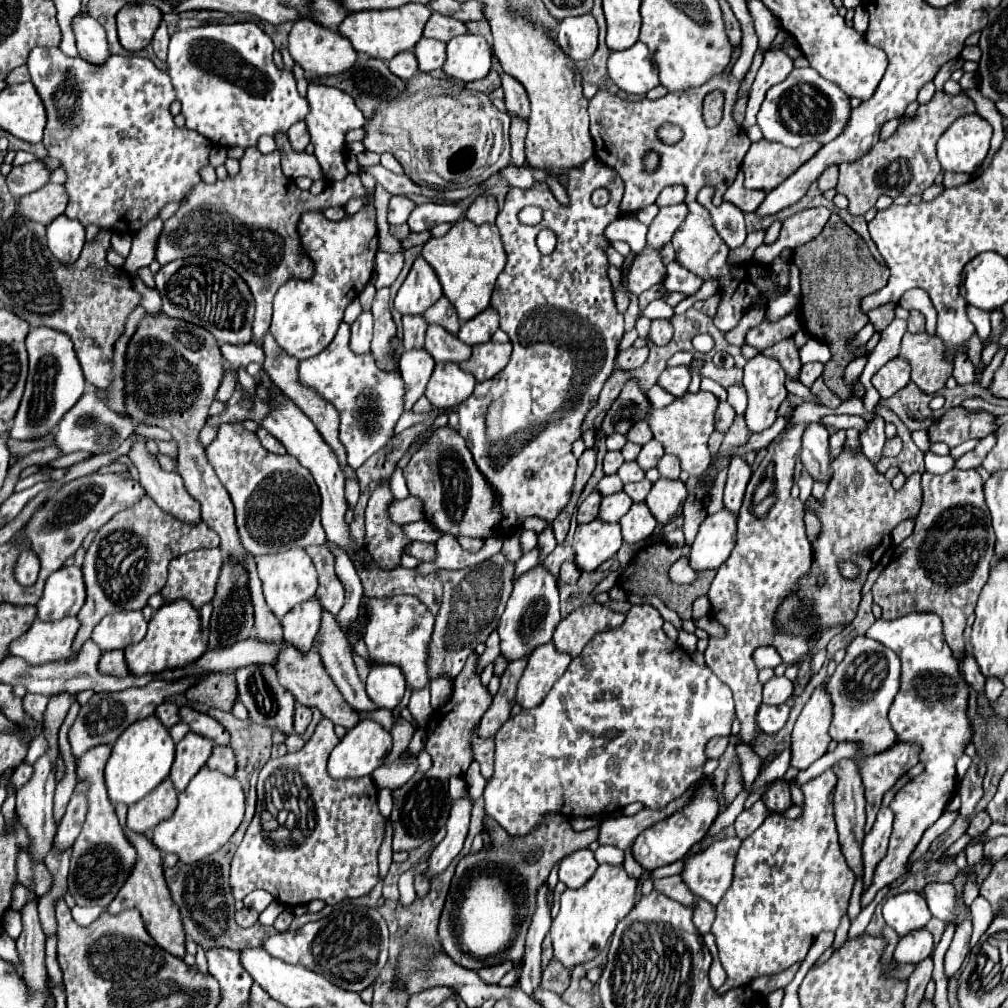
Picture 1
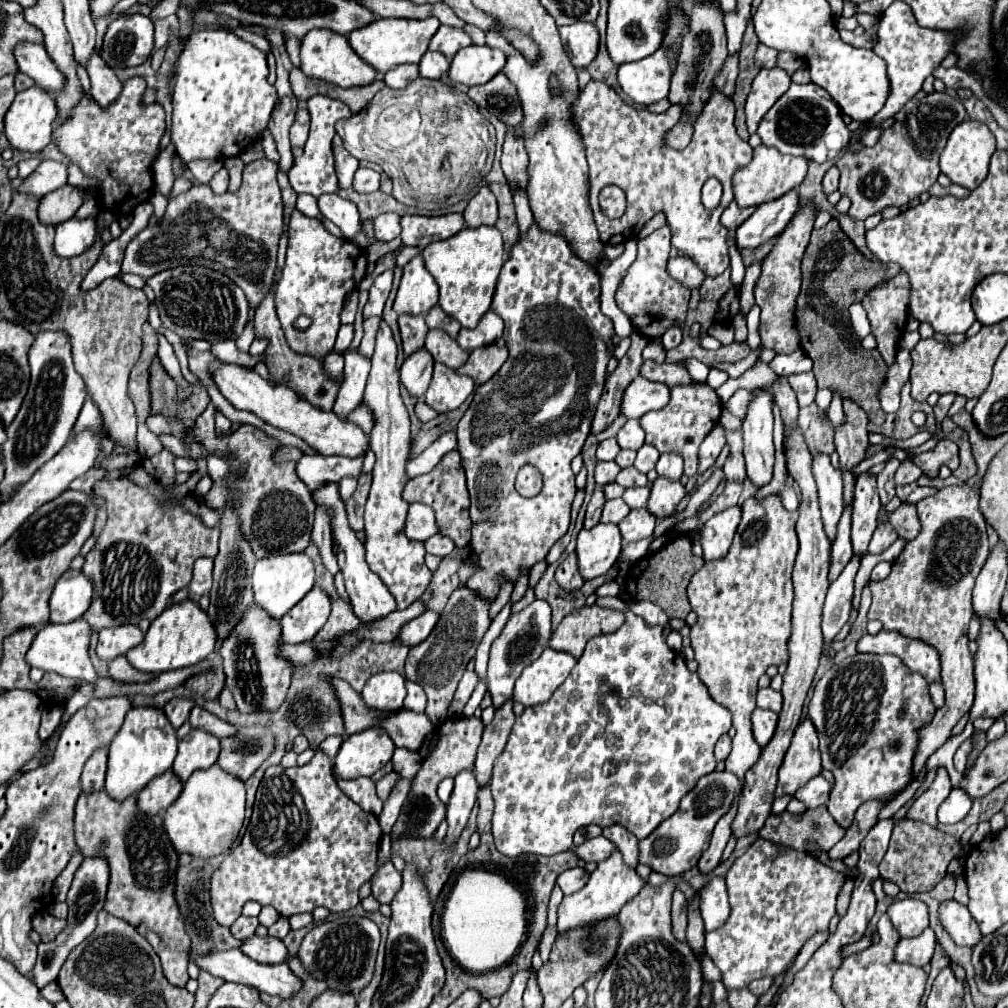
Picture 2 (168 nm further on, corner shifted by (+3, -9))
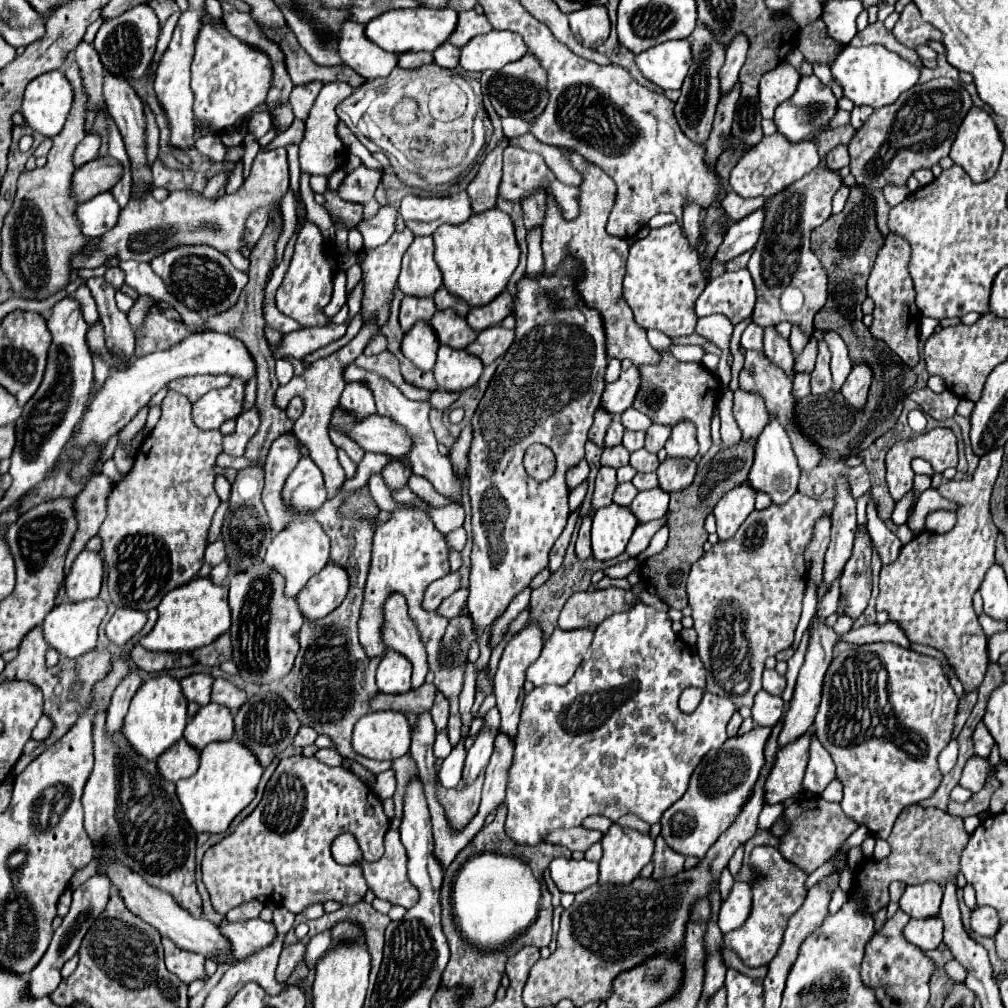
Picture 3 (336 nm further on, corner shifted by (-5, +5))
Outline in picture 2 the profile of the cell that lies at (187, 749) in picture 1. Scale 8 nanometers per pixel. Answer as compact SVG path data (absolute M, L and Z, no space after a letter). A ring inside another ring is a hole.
M192 728L178 742L178 756L174 760L172 770L182 782L186 782L194 770L210 768L212 764L216 764L218 754L220 754L220 738L208 734L202 728Z

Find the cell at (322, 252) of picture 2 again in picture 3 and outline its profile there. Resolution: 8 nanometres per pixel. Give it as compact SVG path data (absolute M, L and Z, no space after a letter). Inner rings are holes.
M306 220L296 246L294 246L294 256L290 262L290 268L282 280L282 286L276 292L276 306L282 314L294 318L302 328L312 328L312 326L328 326L330 318L322 314L322 308L330 302L332 298L332 286L334 286L334 266L338 264L338 258L332 254L332 244L322 236L320 228Z

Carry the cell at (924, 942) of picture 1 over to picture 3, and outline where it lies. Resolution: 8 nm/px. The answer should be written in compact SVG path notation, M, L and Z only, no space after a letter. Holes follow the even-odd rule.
M938 916L926 918L926 920L910 920L910 924L904 928L904 936L910 944L928 952L928 950L938 948L942 942L940 924L942 924L942 920Z

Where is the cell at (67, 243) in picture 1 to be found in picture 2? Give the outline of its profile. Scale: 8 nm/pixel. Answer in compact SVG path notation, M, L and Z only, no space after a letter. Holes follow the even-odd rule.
M96 216L88 218L70 218L56 226L54 250L62 258L72 258L86 252L96 242L98 226Z

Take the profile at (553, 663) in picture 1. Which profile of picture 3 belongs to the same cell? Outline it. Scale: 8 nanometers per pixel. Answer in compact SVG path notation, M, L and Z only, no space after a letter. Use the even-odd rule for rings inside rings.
M556 628L552 636L544 642L542 654L526 670L526 680L534 686L544 684L566 684L576 666L582 662L588 646L592 642L592 630L560 630Z

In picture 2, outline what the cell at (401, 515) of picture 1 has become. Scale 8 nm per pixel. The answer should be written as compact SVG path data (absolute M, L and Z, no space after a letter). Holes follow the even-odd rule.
M410 504L408 510L408 518L406 518L406 534L412 540L428 540L430 536L438 534L438 526L436 526L436 516L434 510L430 506L424 504Z

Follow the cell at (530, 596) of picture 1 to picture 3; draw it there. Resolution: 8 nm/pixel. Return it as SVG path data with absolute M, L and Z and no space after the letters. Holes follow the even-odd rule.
M526 622L526 626L514 634L510 638L510 642L506 644L504 652L502 652L502 658L500 658L500 664L498 664L498 670L496 670L496 676L494 676L494 696L498 700L498 710L502 714L502 724L500 724L500 730L504 734L508 734L510 738L516 736L516 728L518 728L518 722L520 722L520 708L522 708L522 700L524 700L524 674L526 674L526 668L540 656L542 652L542 644L544 644L544 634L542 634L542 628L534 622Z

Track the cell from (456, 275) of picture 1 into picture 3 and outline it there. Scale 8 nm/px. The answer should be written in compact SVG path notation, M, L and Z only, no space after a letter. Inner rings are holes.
M492 208L482 214L472 214L470 220L460 226L440 226L432 234L432 238L436 246L436 262L444 276L444 288L450 294L466 300L468 306L474 308L486 306L500 292L506 290L506 284L520 258L520 248L514 236L514 224L506 212Z

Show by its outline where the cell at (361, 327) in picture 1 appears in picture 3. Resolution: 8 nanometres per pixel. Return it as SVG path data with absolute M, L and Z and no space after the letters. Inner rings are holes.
M346 384L340 396L340 406L348 412L354 412L358 418L376 412L376 404L372 400L372 390L368 388L368 384Z

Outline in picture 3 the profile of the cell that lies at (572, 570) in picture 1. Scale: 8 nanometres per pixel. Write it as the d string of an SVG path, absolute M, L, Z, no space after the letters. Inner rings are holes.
M586 516L582 520L582 526L580 526L580 532L578 532L578 540L576 540L576 556L578 560L588 560L588 556L592 556L592 550L590 550L590 516Z

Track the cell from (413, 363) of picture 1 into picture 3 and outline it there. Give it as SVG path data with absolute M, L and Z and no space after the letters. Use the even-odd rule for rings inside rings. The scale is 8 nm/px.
M424 322L416 324L410 332L406 332L402 340L404 356L422 372L428 372L434 368L438 348L440 348L440 342L436 340L432 326Z

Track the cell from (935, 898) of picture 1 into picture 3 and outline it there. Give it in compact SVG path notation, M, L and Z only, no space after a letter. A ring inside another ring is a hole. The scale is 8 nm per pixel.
M978 906L978 908L972 910L970 926L980 936L994 936L996 930L998 930L998 926L1000 926L1000 920L998 920L998 914L996 914L994 908Z

